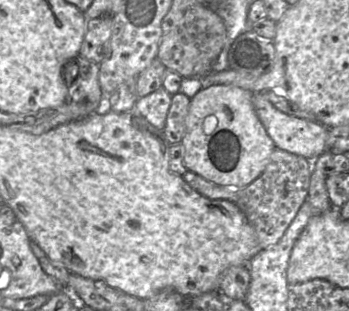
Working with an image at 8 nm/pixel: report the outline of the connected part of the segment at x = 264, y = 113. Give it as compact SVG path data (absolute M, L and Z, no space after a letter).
M265 92L254 93L252 103L259 120L278 149L310 161L328 151L328 128L319 122L279 111L268 100Z

